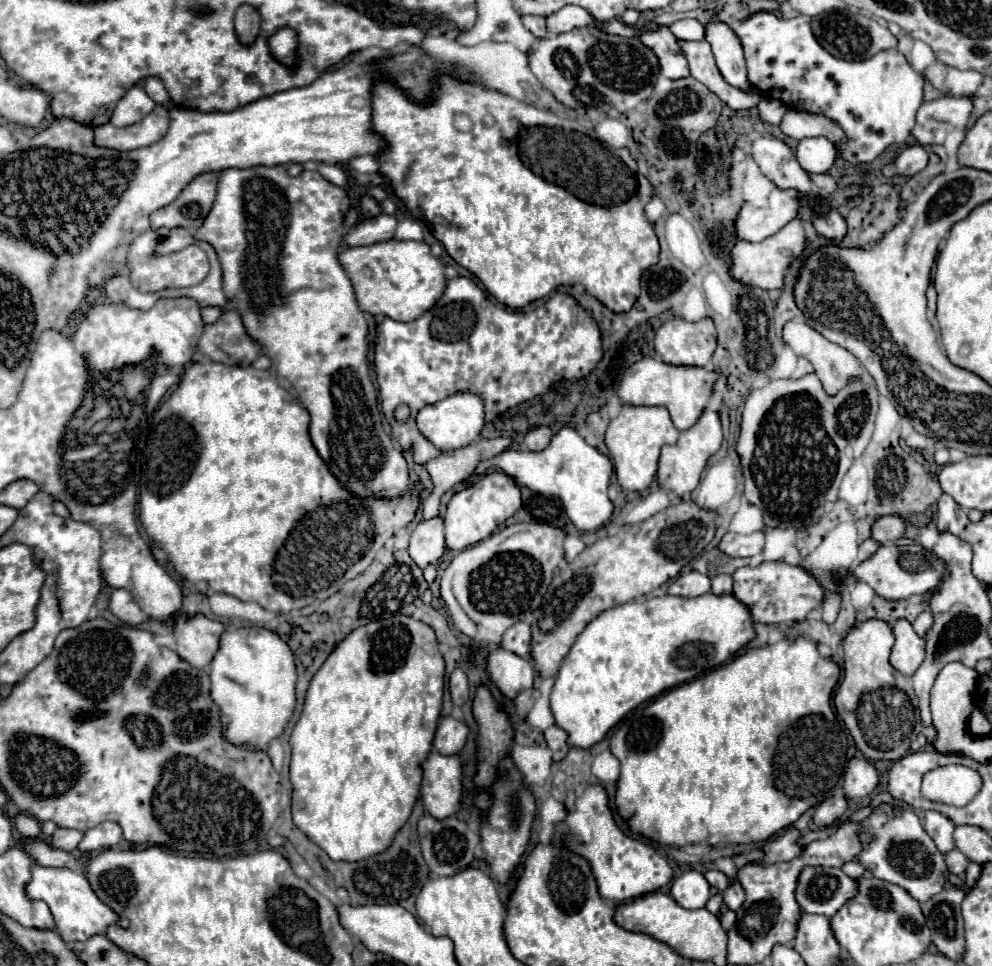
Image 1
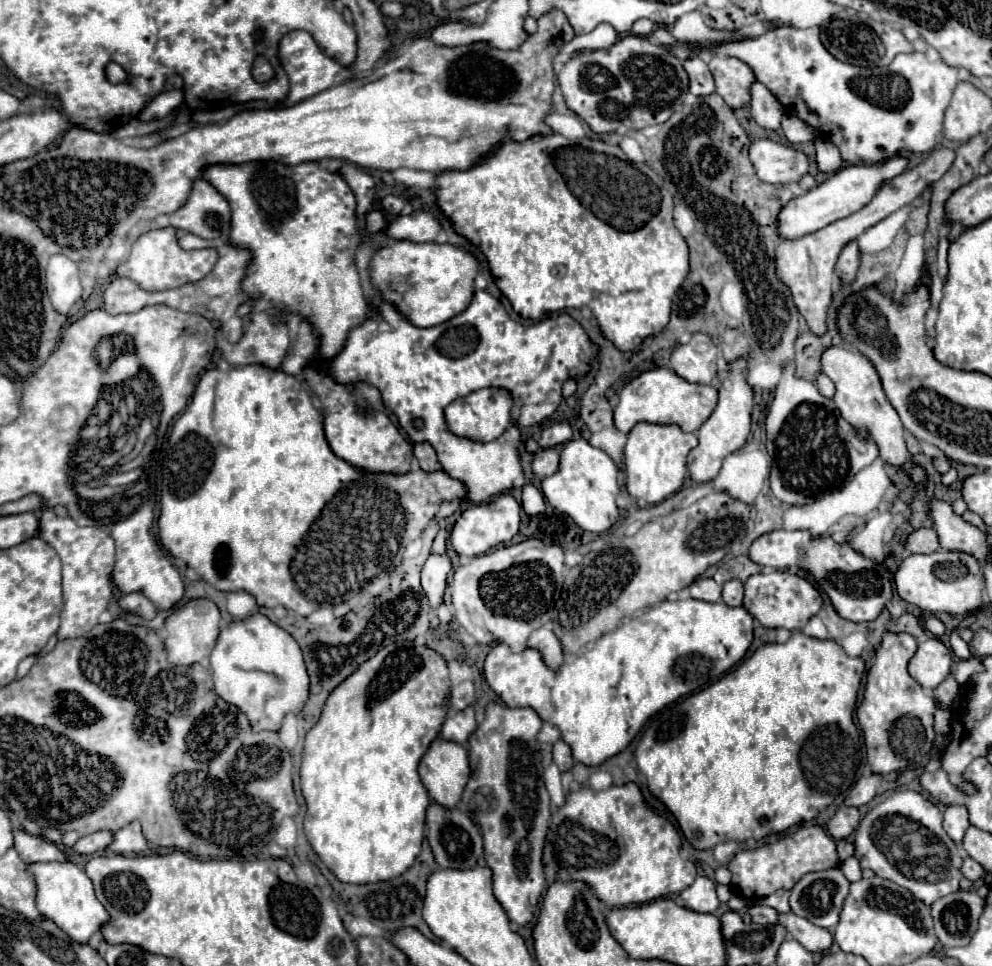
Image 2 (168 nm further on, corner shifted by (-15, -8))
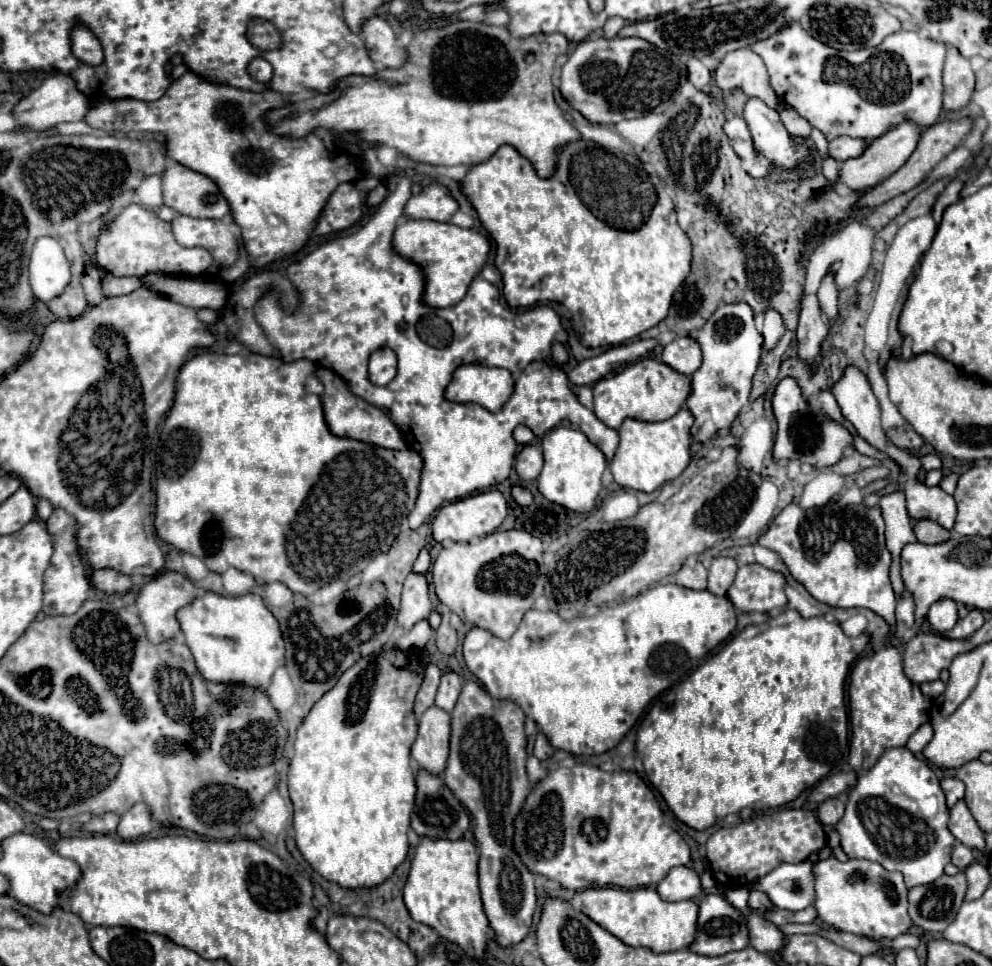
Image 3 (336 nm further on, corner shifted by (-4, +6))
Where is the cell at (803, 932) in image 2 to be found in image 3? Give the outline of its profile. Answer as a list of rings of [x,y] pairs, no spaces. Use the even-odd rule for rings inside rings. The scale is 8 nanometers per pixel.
[[[750,890],[748,906],[750,906],[750,908],[754,908],[754,910],[758,910],[758,912],[772,910],[772,902],[768,900],[768,896],[764,896],[764,892],[756,892],[756,890]]]

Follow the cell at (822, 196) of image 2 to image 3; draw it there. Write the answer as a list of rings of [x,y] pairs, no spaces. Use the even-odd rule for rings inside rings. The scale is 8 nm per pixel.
[[[910,120],[898,124],[896,128],[888,130],[884,136],[876,138],[864,152],[864,156],[858,156],[856,160],[846,160],[844,164],[840,164],[840,182],[848,184],[852,190],[860,192],[860,190],[868,190],[874,188],[876,184],[880,184],[882,180],[886,180],[888,176],[892,176],[898,168],[902,168],[908,158],[912,156],[912,152],[916,150],[916,144],[920,140],[922,128]]]

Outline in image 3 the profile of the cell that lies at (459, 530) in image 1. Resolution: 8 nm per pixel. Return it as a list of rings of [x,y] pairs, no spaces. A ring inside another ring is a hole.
[[[488,490],[488,492],[480,492],[474,496],[468,496],[464,500],[456,500],[452,504],[444,504],[438,514],[436,520],[432,522],[432,536],[436,542],[442,540],[454,540],[454,542],[468,542],[476,536],[486,536],[492,534],[502,520],[506,518],[506,500],[498,490]]]

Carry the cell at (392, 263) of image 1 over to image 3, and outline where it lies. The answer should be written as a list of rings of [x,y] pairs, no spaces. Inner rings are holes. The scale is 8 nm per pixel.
[[[404,220],[394,232],[394,248],[398,254],[414,260],[424,268],[424,302],[432,308],[448,308],[458,304],[466,296],[472,280],[488,262],[492,250],[486,234],[474,228],[460,228],[448,222],[434,220]]]

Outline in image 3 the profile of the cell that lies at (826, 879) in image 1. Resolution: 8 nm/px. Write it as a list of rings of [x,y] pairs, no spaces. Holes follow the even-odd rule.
[[[812,862],[800,864],[782,864],[774,868],[750,888],[764,892],[776,908],[784,910],[804,910],[814,902],[814,884],[812,884]]]

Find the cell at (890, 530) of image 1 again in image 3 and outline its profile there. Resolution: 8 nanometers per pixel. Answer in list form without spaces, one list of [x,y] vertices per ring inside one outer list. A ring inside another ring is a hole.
[[[918,520],[914,524],[914,532],[916,532],[918,542],[924,542],[924,544],[940,544],[952,538],[952,532],[936,524],[934,520]]]

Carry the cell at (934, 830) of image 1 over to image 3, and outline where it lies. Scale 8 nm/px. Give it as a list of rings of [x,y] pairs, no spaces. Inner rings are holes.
[[[944,776],[940,780],[942,788],[944,788],[944,794],[946,794],[946,802],[948,802],[948,808],[952,808],[962,796],[964,796],[964,782],[954,778],[954,776]]]

